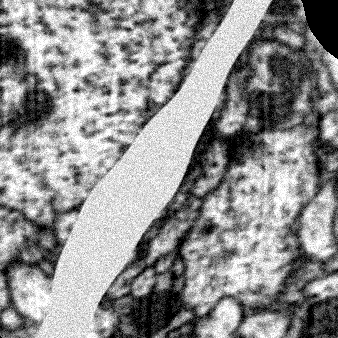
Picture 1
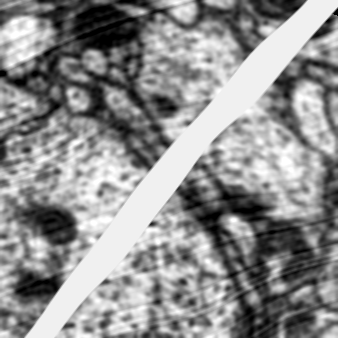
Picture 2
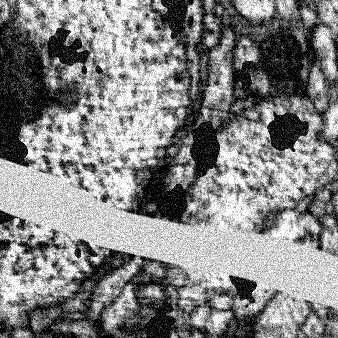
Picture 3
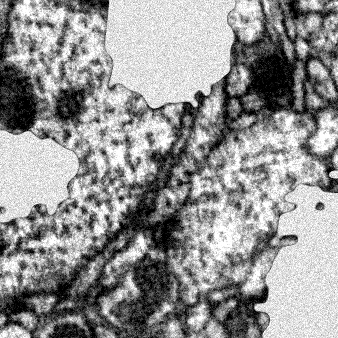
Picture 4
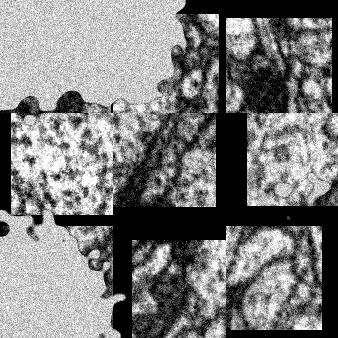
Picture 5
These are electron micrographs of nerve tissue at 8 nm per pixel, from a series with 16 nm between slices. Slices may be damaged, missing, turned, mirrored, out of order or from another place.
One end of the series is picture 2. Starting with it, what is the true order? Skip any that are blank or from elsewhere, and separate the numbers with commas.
2, 1, 5, 4, 3

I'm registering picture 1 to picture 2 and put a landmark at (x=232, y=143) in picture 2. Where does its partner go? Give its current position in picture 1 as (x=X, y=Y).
(x=245, y=206)

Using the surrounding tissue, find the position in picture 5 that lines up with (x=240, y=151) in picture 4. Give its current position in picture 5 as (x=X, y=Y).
(x=261, y=132)

